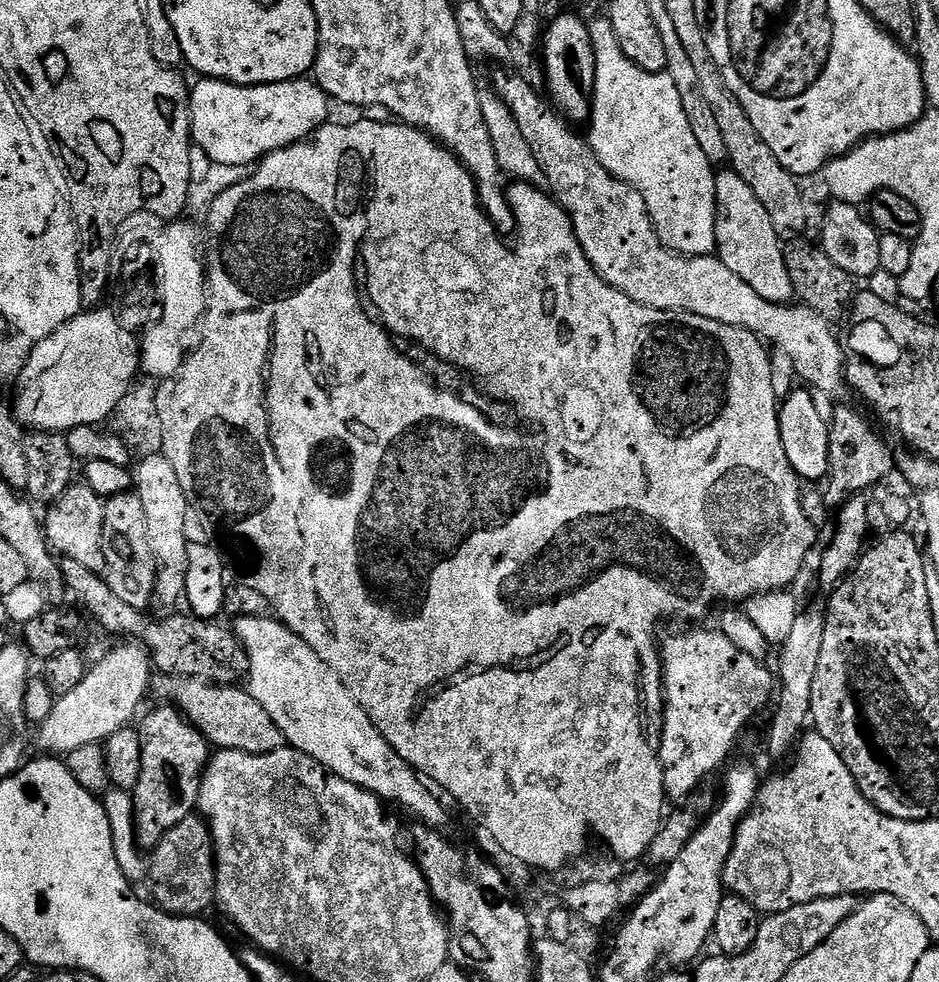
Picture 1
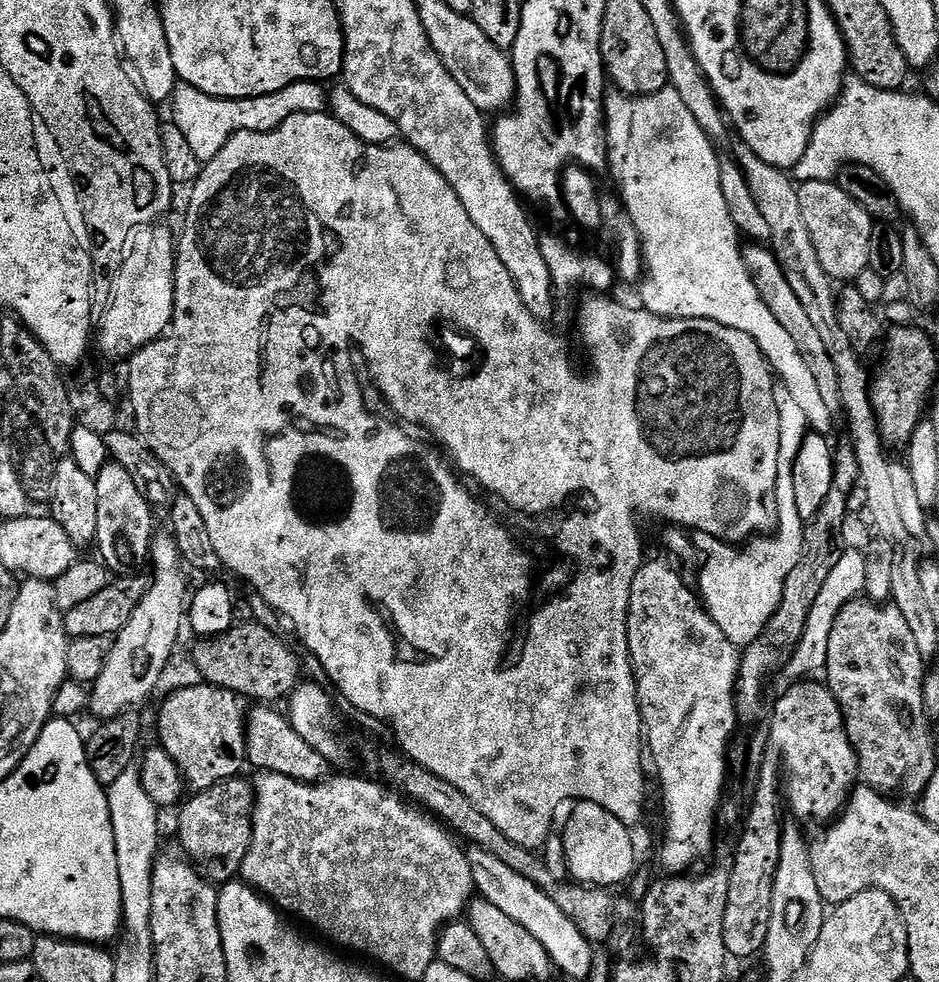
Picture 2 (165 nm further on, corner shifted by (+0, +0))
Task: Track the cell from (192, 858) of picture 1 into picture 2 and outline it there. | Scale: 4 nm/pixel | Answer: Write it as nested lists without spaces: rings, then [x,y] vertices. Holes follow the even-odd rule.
[[[244,778],[223,780],[206,790],[189,795],[180,812],[180,844],[183,855],[191,860],[213,884],[227,884],[237,879],[240,867],[250,848],[252,837],[252,811],[256,794],[251,783]]]

